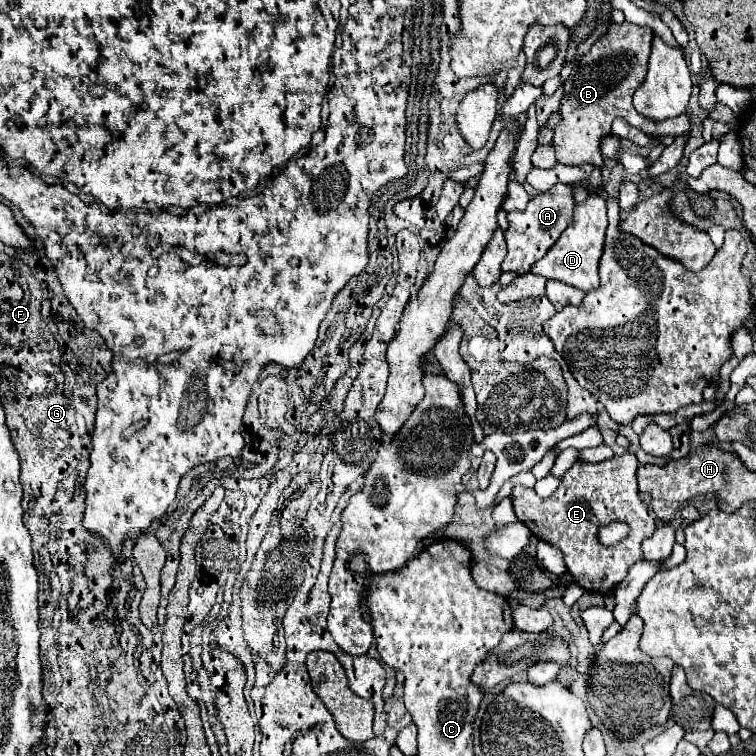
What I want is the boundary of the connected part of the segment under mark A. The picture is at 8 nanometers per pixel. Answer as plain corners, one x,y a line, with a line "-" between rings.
557,183
549,191
539,193
535,199
531,199
523,213
507,213
509,229
505,231
507,257
505,257
503,265
501,265
503,271
515,271
515,273
523,275
523,273
529,271
529,267
537,259
541,259
545,255
545,251
551,249
551,245
559,239
559,235
573,221
573,209
575,209
573,193
575,193
573,185

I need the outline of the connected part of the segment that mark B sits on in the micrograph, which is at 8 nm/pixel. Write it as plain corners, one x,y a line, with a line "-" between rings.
629,21
613,23
607,35
595,41
589,53
579,61
579,69
575,65
573,73
563,83
565,95
559,107
561,123
555,127
555,137
553,137
553,147
559,163
563,165
591,163
595,167
603,167
601,141
611,133
611,123
615,117
623,117
627,123
641,129
649,137
663,137
663,135
675,137
689,129
689,119
685,113
675,119
653,121
643,117
633,105
633,95
645,81
651,35
653,31
649,27
633,25

